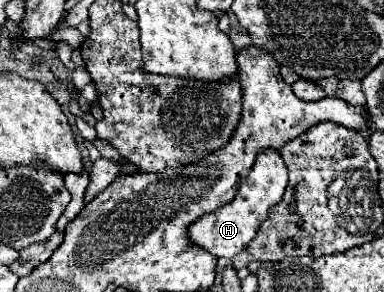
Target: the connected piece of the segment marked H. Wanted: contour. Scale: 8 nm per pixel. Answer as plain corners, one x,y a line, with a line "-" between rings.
273,149
263,151
257,157
245,183
239,187
235,199
229,205
219,207
215,213
199,217
189,227
191,241
195,241
199,247
205,247
215,257
229,257
229,259
235,257
237,253
247,249
251,239
257,235
261,223
267,219
269,209
283,199
285,189
287,189
287,167
283,165
279,151
273,151

